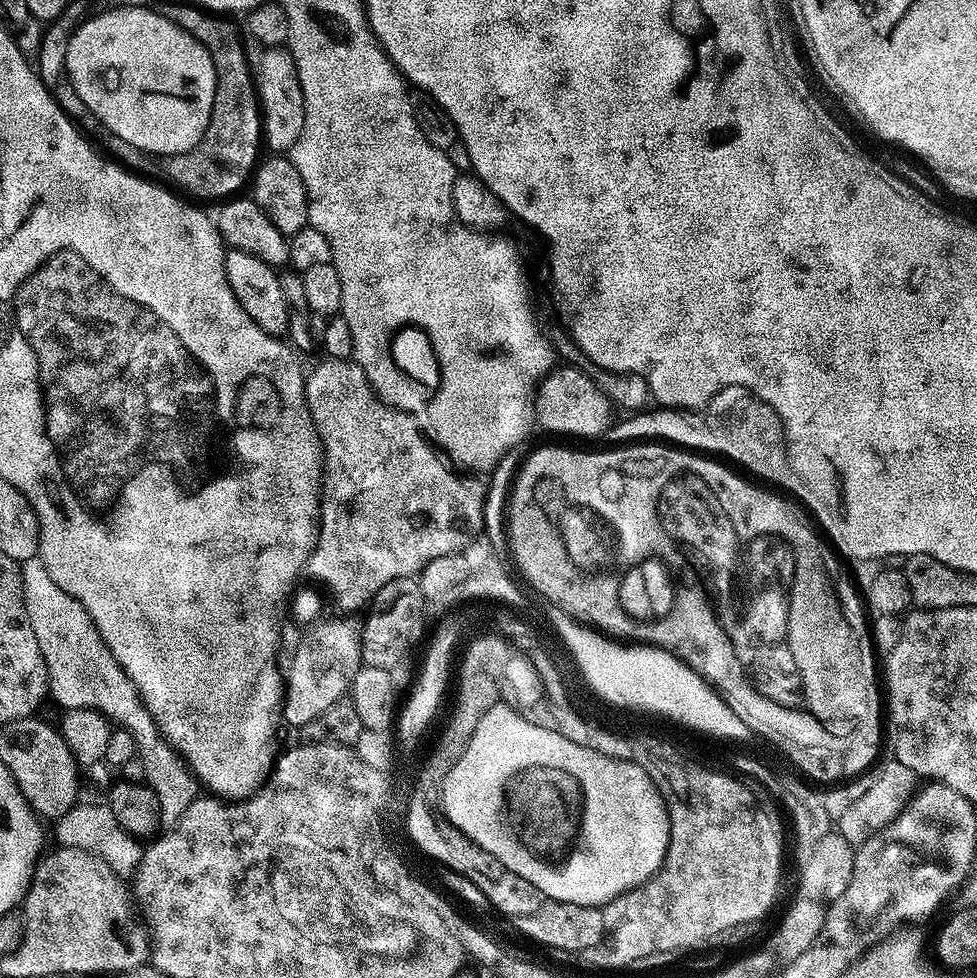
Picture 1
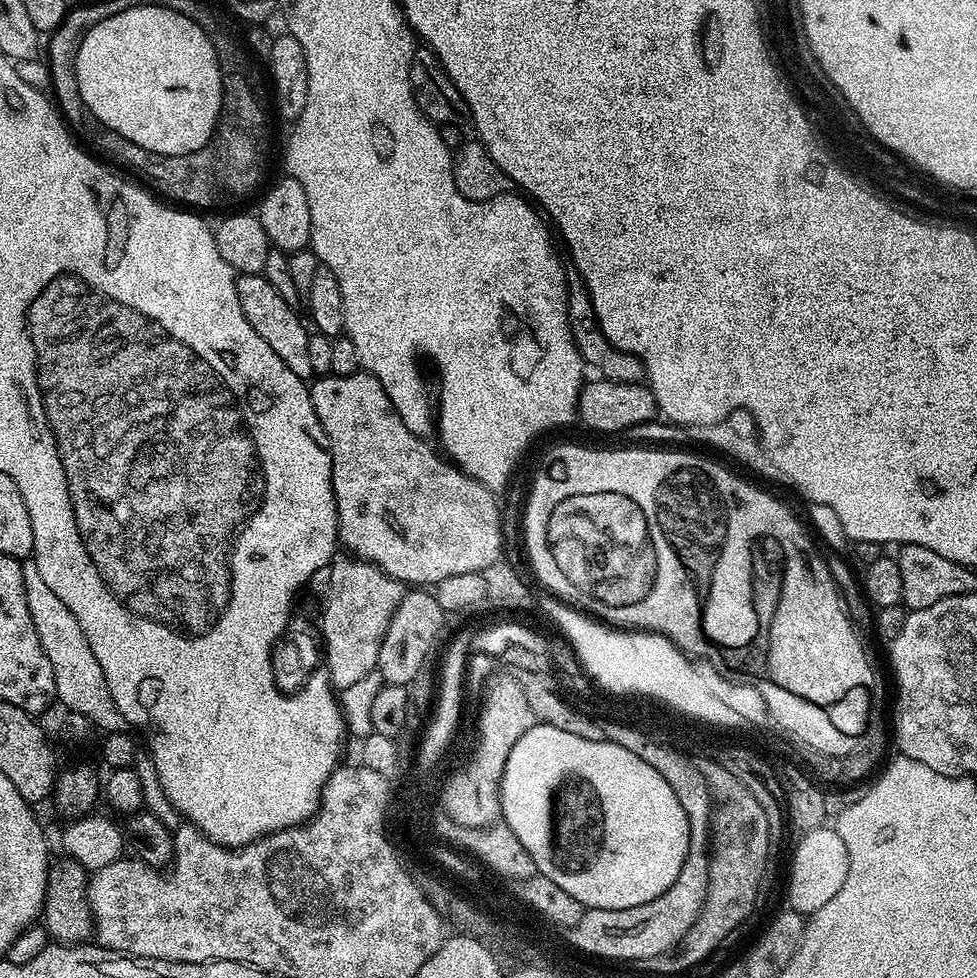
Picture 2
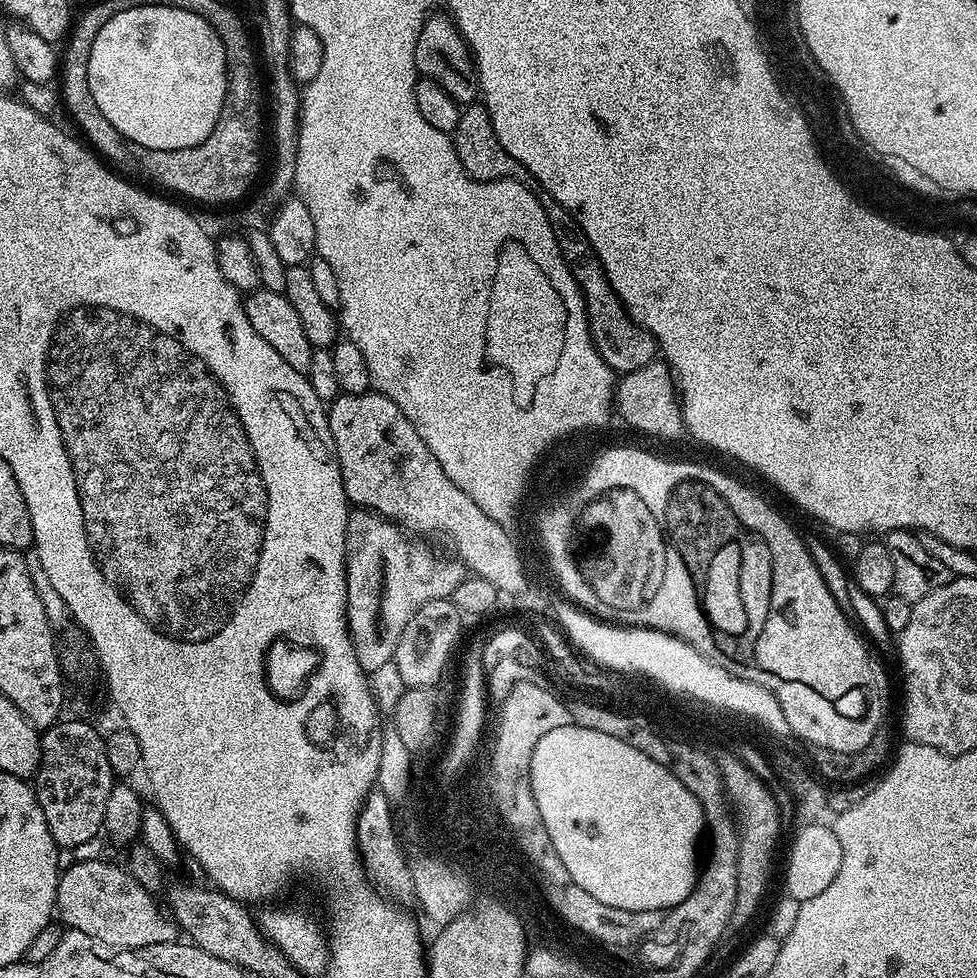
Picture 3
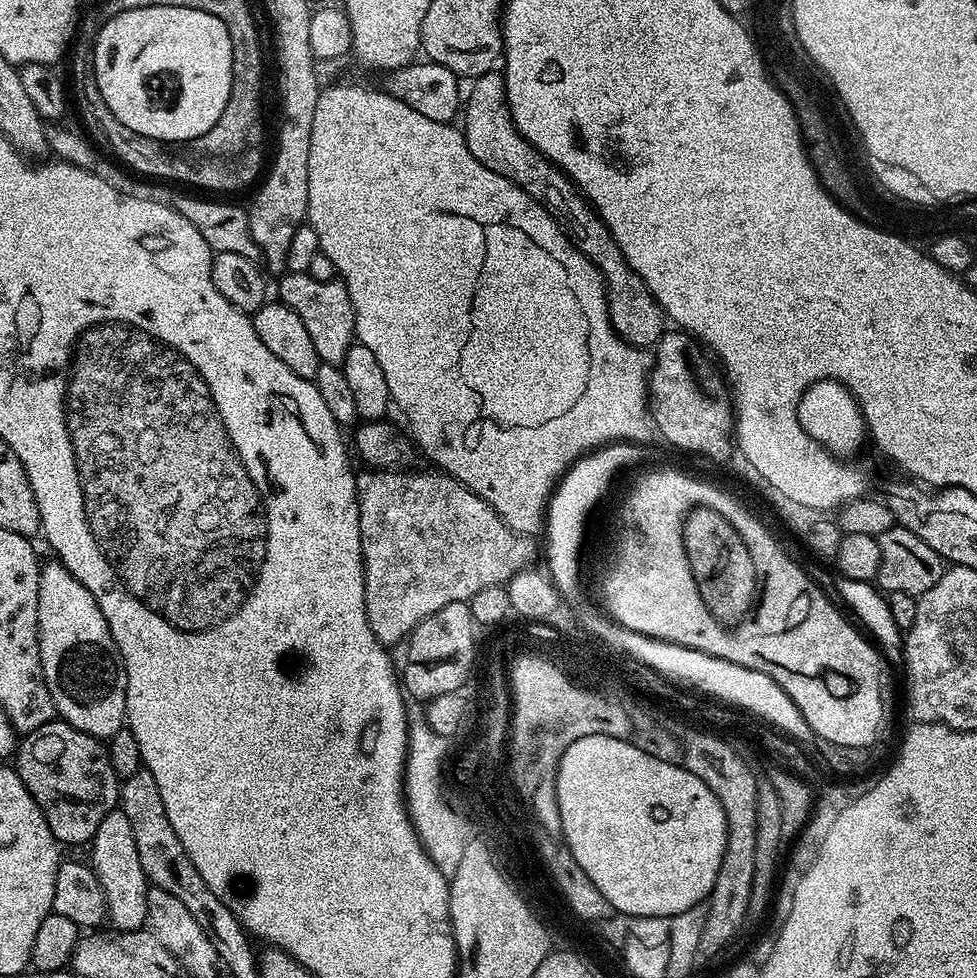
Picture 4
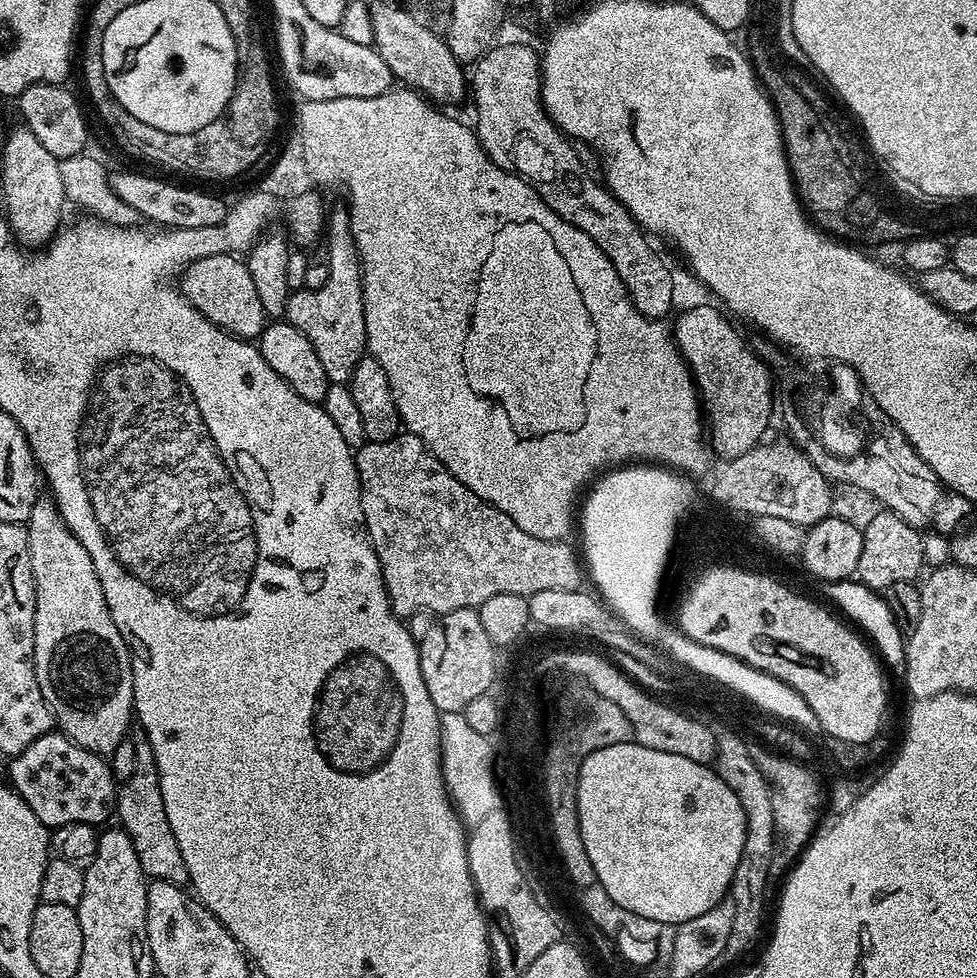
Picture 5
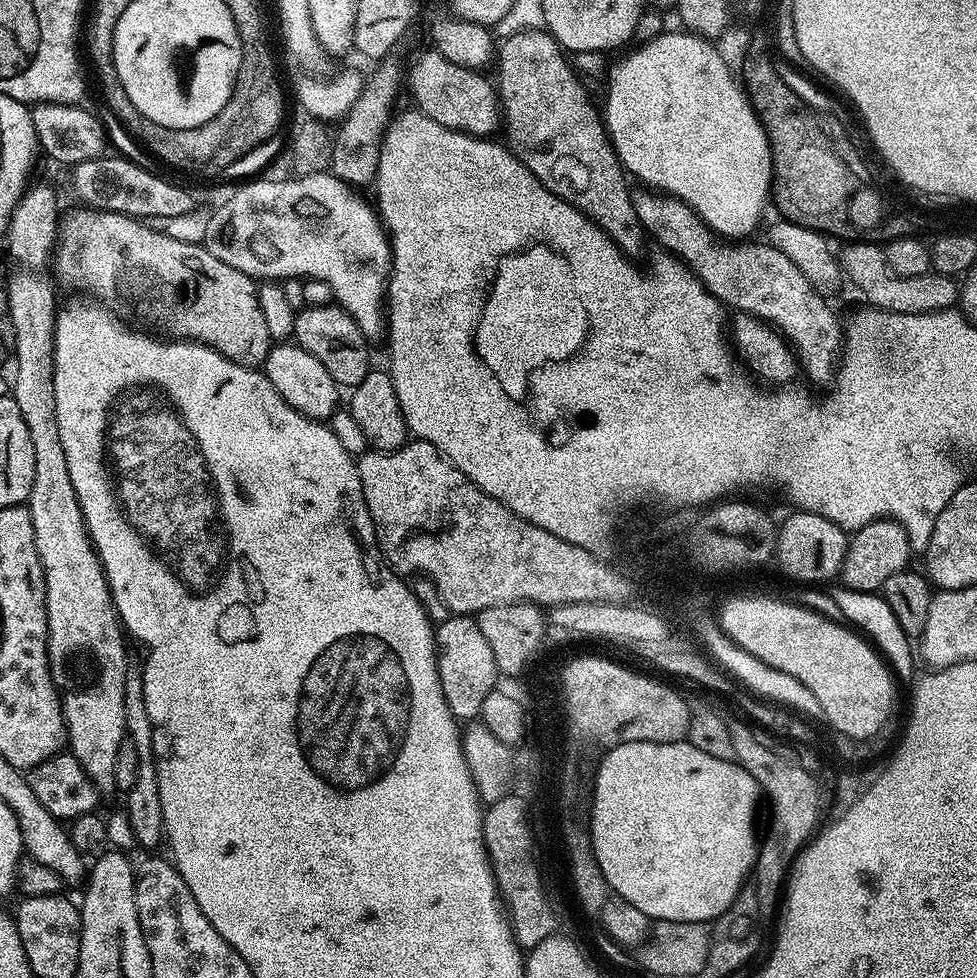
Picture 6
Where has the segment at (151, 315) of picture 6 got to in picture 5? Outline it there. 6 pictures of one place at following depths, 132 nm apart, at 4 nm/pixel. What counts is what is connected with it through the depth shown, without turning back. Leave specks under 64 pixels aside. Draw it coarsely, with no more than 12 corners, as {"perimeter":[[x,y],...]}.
{"perimeter":[[247,263],[187,265],[182,291],[210,322],[251,341],[266,327]]}

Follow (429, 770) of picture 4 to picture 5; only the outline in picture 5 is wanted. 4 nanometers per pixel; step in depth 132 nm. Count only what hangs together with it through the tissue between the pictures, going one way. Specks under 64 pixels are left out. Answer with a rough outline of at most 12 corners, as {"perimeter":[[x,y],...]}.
{"perimeter":[[464,714],[440,716],[444,786],[472,827],[497,808],[488,745]]}

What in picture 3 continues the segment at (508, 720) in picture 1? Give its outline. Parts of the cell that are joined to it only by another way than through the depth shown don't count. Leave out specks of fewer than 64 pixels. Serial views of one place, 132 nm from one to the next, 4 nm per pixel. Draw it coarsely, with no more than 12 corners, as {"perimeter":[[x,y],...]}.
{"perimeter":[[572,723],[536,744],[541,825],[621,913],[690,894],[703,806]]}

